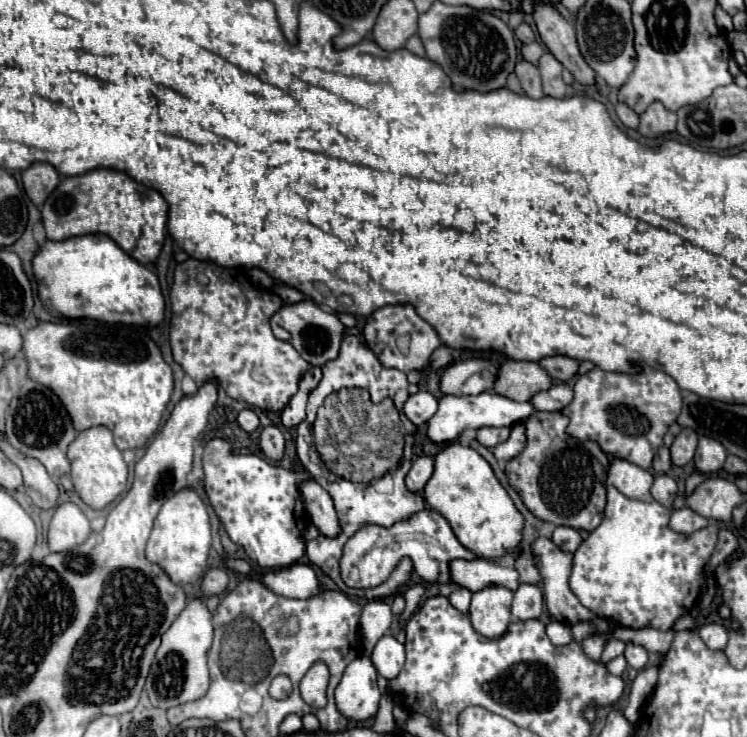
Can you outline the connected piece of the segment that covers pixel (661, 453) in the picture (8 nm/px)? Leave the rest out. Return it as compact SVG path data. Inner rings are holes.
M661 445L659 447L659 451L655 453L655 457L653 457L653 469L655 469L655 473L667 473L669 469L671 469L671 455L669 455L669 449L665 447L665 445Z

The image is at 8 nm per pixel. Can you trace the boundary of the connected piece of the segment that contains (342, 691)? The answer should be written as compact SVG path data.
M363 655L351 661L343 671L343 679L335 689L335 703L347 719L365 721L377 713L379 707L377 669L373 661Z

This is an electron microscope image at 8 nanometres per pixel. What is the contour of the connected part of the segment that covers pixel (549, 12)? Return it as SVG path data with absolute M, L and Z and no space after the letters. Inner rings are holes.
M537 3L533 13L539 37L547 51L565 67L571 71L573 79L587 87L595 85L595 71L585 63L585 59L579 53L575 29L571 23L567 23L553 5L541 5Z

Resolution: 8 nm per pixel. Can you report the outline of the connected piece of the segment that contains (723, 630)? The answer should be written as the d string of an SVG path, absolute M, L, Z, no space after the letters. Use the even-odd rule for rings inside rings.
M707 623L707 625L699 627L697 633L703 639L703 643L713 651L725 649L727 639L729 639L729 631L727 631L727 627L723 623Z

